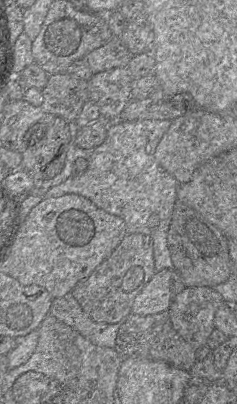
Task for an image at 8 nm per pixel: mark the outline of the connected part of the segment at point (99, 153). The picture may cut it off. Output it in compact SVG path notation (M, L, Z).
M170 119L110 122L106 139L91 151L87 169L46 192L46 198L66 194L85 197L99 209L120 217L125 222L127 234L149 235L153 241L156 271L174 267L168 248L168 230L180 184L160 166L155 157L157 145L171 123Z

